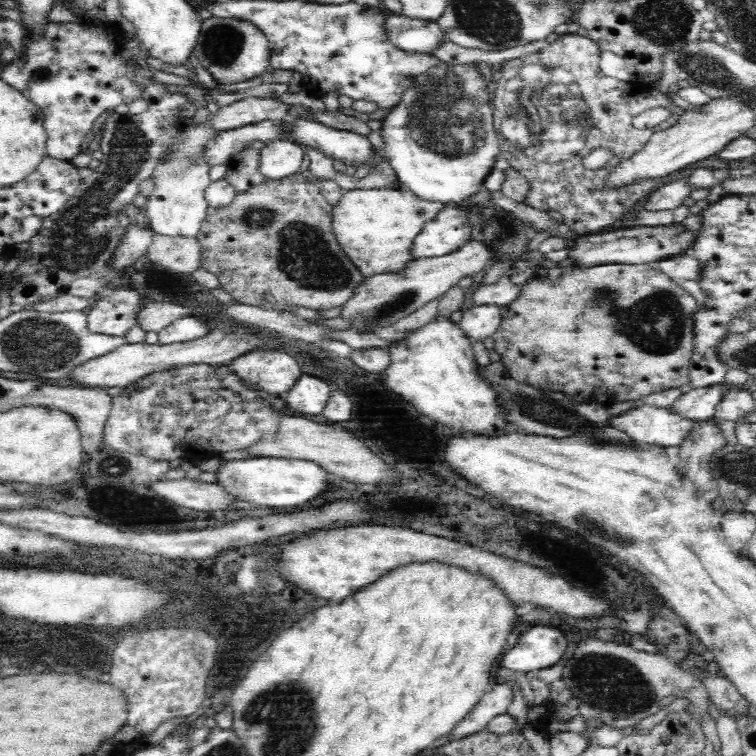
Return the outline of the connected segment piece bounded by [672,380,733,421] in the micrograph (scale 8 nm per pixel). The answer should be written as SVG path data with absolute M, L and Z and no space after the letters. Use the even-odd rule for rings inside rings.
M724 380L709 387L693 388L675 401L672 410L688 420L710 421L724 396L732 391L732 386Z

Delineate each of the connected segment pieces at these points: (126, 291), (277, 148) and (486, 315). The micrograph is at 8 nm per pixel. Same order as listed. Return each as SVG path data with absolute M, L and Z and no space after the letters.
M110 285L104 296L87 314L92 332L124 337L138 324L138 312L146 304L146 296L132 286Z
M271 140L260 151L258 171L266 181L279 181L300 172L304 148L290 140Z
M496 305L474 306L463 313L458 326L472 344L490 338L501 325L502 313Z

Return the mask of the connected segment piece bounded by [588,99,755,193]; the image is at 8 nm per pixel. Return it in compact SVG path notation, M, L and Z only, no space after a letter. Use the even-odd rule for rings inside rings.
M712 99L700 110L686 109L674 126L656 132L649 142L632 156L620 159L616 166L609 168L604 178L589 188L588 193L615 191L626 189L628 185L634 185L638 181L648 179L661 179L676 170L682 170L688 164L706 160L719 152L734 140L738 140L755 126L752 109L734 101L734 99Z

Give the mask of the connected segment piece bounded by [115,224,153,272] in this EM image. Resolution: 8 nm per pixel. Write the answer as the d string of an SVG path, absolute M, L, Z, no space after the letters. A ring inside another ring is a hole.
M134 224L128 227L128 232L123 243L120 243L115 256L115 266L117 272L126 269L130 264L134 264L142 252L151 245L153 232Z

